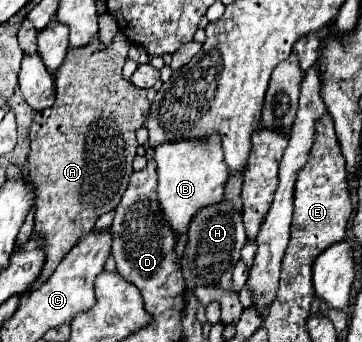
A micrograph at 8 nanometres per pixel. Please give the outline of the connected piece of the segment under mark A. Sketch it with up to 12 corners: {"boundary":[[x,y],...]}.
{"boundary":[[131,42],[71,46],[35,114],[35,232],[57,270],[119,204],[147,92]]}

